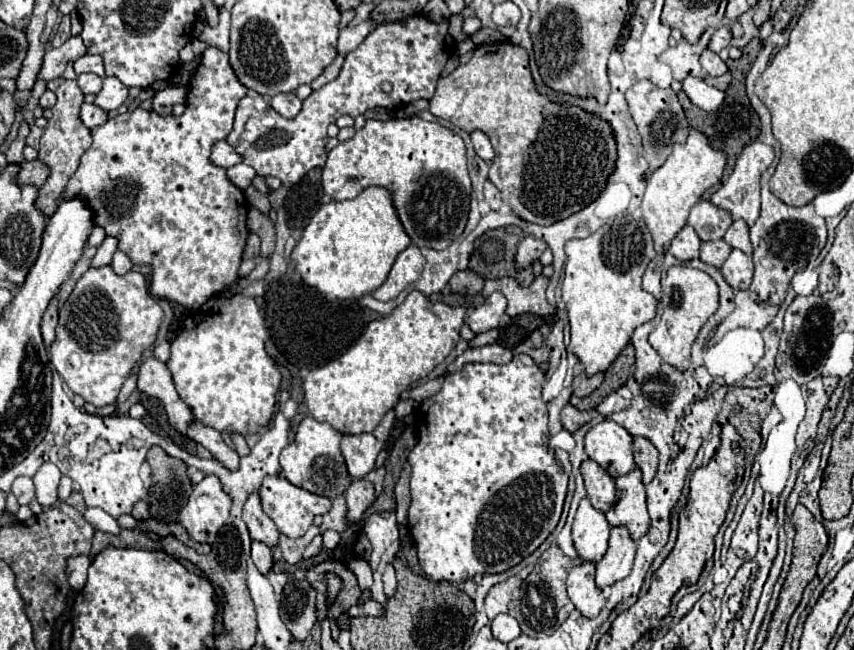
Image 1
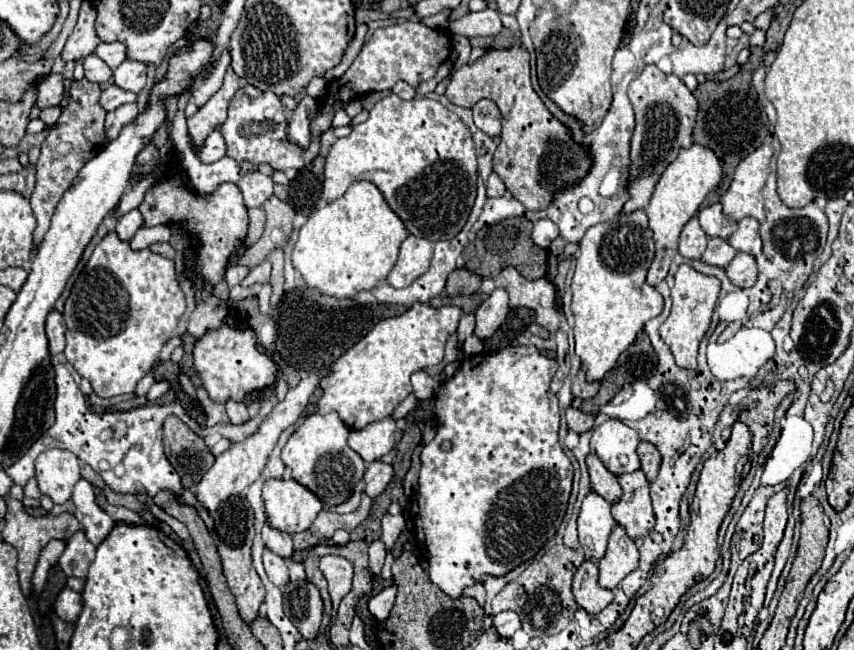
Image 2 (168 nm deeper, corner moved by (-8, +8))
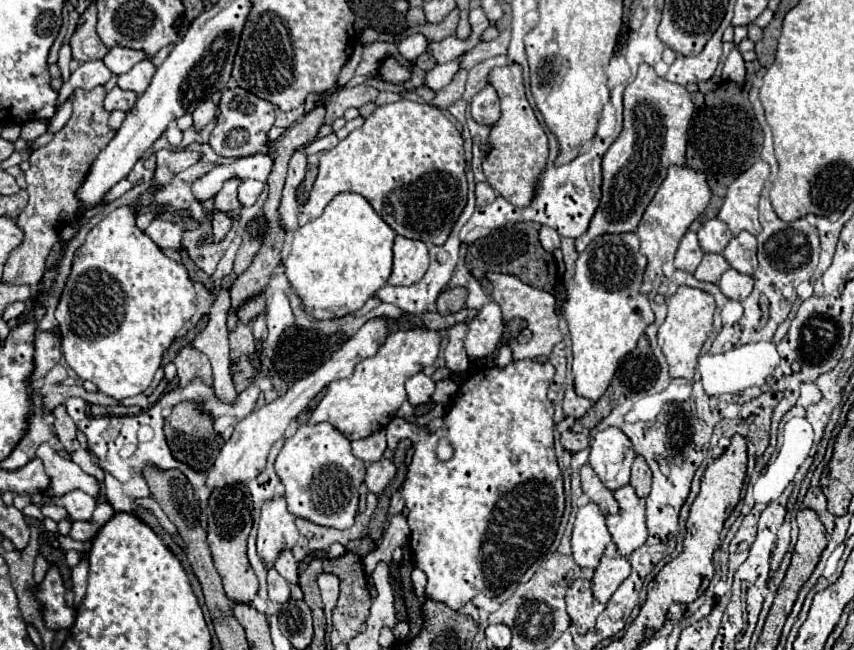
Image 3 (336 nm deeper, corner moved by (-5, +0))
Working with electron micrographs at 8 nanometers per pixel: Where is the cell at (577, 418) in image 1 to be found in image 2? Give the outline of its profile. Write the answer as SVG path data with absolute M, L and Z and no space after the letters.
M569 407L567 413L565 413L565 417L567 417L567 425L569 425L569 429L575 431L575 433L579 433L579 435L585 433L585 431L589 431L589 429L593 429L593 421L595 421L595 417L593 417L591 413L583 413L583 411L579 411L579 409Z

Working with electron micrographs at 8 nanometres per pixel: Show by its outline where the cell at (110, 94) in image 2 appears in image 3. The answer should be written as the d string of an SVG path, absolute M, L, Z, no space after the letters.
M114 87L114 89L106 95L106 99L104 99L104 109L106 109L108 113L110 113L110 111L116 111L116 109L128 111L132 105L136 105L136 99L138 99L136 93L132 93L132 91L122 91L120 87Z

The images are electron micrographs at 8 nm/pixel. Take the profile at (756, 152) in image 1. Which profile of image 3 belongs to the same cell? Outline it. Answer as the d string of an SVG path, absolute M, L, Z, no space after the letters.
M756 161L728 187L718 219L728 225L732 235L738 235L740 231L758 235L762 231L758 221L758 199L768 175L770 165L764 161Z

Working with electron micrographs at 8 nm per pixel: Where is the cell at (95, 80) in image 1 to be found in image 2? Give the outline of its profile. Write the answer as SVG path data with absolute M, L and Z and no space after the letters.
M89 55L83 59L83 67L85 67L85 77L93 83L107 83L113 75L113 71L109 69L109 65L105 61L101 61L97 55Z

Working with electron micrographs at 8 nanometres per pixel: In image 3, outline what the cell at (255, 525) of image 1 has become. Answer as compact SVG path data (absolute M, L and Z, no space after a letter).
M282 551L274 563L276 571L290 583L298 583L298 571L296 571L296 561L290 551Z

